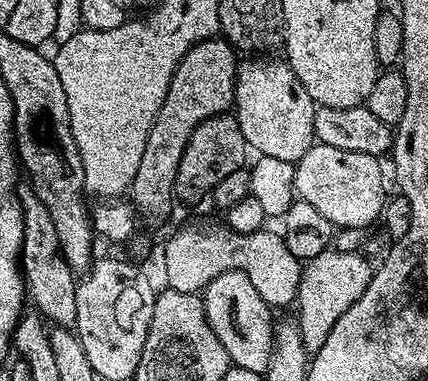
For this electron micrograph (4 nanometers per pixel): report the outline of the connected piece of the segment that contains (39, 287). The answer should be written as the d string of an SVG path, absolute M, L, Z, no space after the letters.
M29 184L19 185L17 191L18 203L22 209L24 220L24 240L22 241L22 257L20 269L24 279L24 290L34 301L33 309L47 323L54 326L73 327L76 320L76 272L64 260L60 240L56 240L56 228L48 210L36 196L34 187Z

